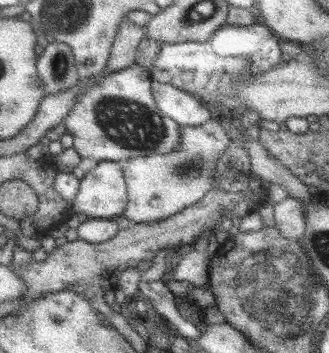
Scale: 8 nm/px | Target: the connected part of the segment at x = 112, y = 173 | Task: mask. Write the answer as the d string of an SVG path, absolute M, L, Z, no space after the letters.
M101 161L81 181L71 208L73 213L84 213L88 218L114 219L124 215L128 203L123 167L117 161Z

